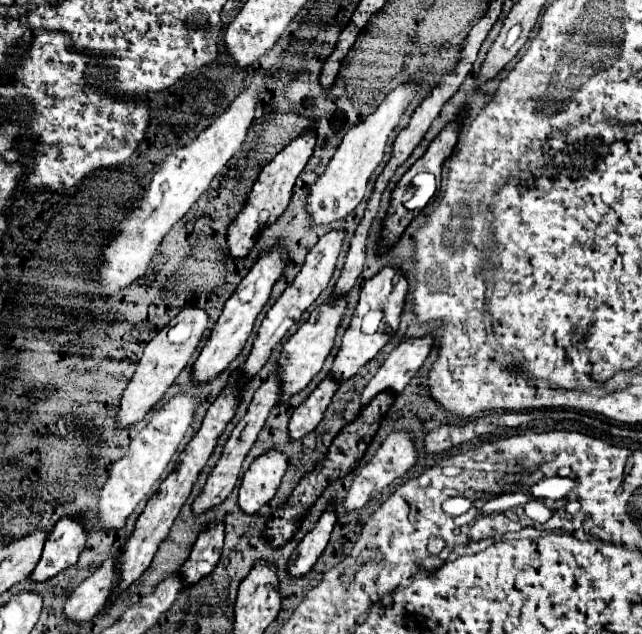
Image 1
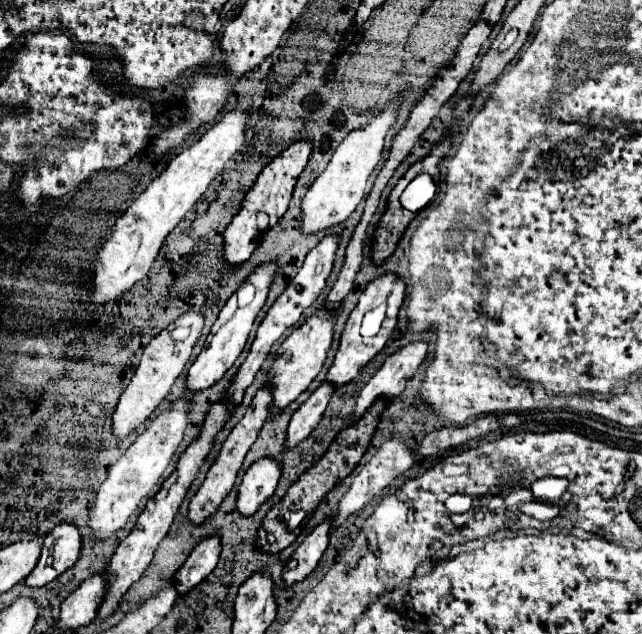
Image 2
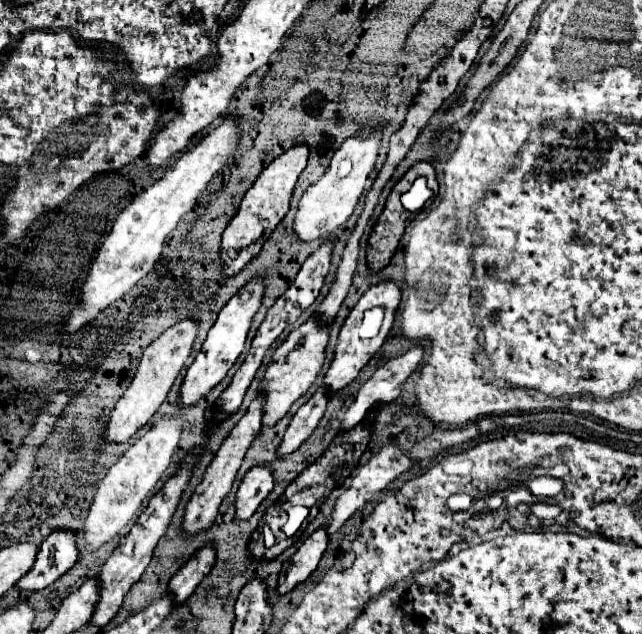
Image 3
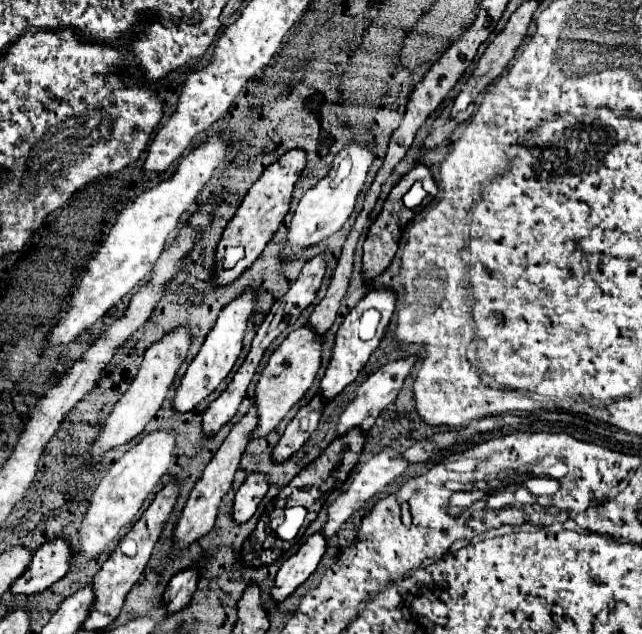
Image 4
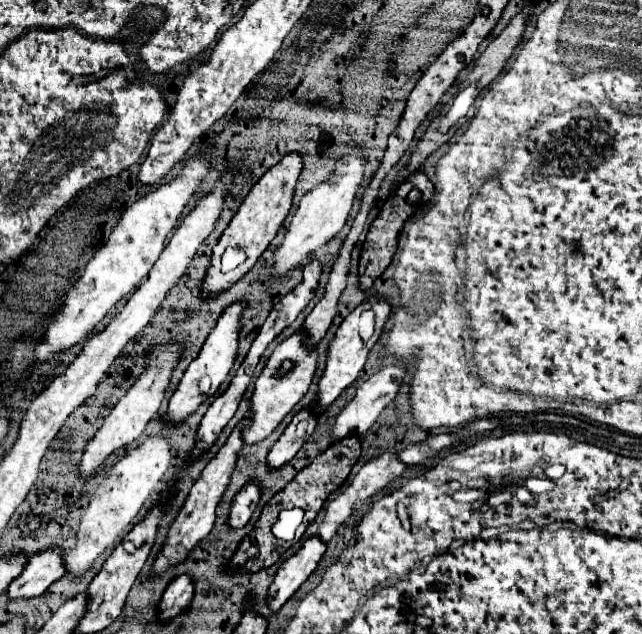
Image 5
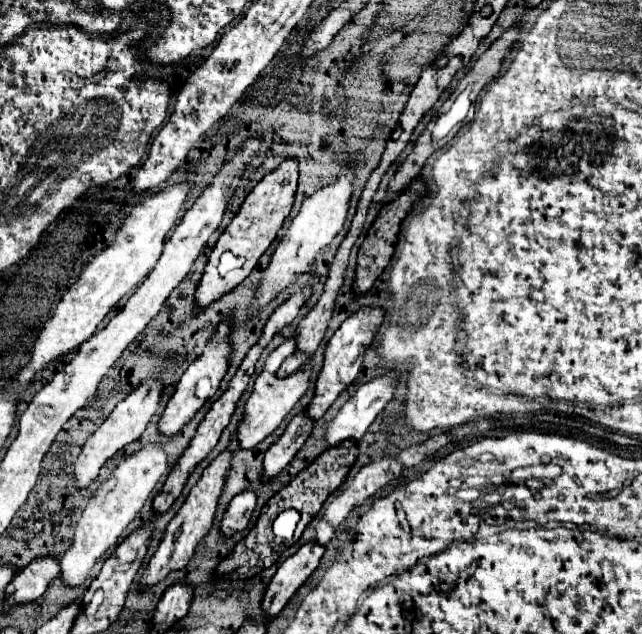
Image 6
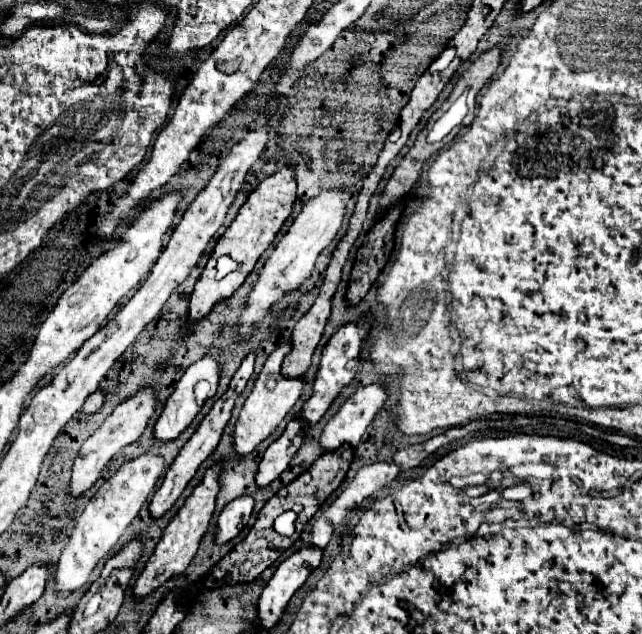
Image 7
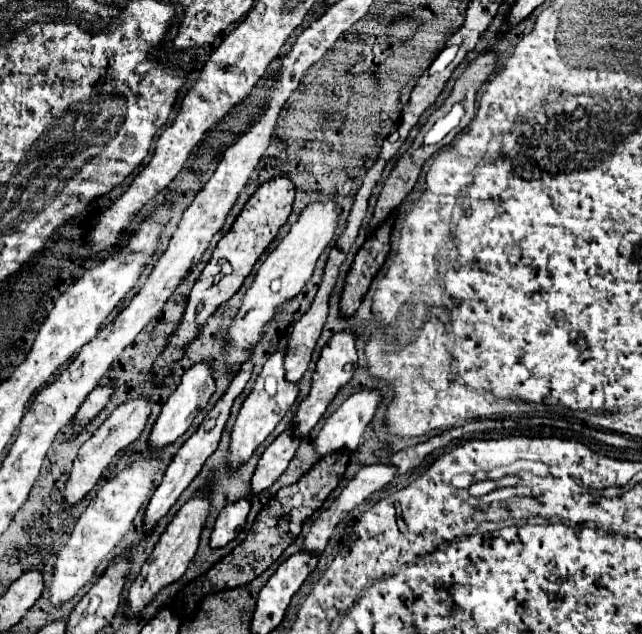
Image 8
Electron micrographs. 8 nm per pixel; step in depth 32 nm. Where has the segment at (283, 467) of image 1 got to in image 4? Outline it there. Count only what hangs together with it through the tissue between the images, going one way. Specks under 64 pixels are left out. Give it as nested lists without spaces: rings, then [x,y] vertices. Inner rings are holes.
[[[262,472],[248,474],[234,498],[234,520],[236,522],[250,520],[252,514],[256,512],[260,500],[266,496],[268,488],[270,488],[270,480],[266,474],[262,474]]]

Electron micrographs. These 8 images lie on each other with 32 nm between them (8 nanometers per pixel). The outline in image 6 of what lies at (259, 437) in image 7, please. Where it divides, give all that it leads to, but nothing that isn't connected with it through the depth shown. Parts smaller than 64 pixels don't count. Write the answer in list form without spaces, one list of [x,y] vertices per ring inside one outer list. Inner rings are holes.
[[[296,336],[288,338],[286,342],[282,342],[266,360],[264,370],[260,372],[260,376],[254,382],[254,392],[246,402],[246,412],[242,422],[238,424],[238,440],[240,440],[240,448],[252,448],[258,442],[262,442],[264,438],[268,438],[284,420],[284,416],[294,408],[294,404],[304,396],[304,392],[308,390],[308,382],[310,382],[310,374],[312,374],[312,360],[306,360],[306,364],[302,364],[300,370],[296,370],[294,374],[286,376],[286,378],[278,378],[278,368],[284,362],[284,358],[294,356],[298,352],[298,342]]]

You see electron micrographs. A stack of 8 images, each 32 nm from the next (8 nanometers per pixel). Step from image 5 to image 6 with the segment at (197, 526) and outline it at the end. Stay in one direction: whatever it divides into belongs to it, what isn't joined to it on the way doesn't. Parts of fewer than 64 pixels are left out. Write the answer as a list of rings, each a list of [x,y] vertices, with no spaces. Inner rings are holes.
[[[234,434],[232,440],[230,440],[230,444],[226,446],[226,450],[222,450],[222,452],[218,454],[218,458],[210,462],[210,466],[204,470],[202,478],[200,478],[200,480],[196,482],[196,486],[190,490],[190,494],[188,494],[186,502],[182,504],[180,512],[178,512],[178,514],[174,516],[174,520],[168,524],[166,536],[164,536],[164,540],[160,542],[156,554],[152,556],[152,560],[150,560],[150,564],[148,564],[148,570],[146,570],[146,572],[142,574],[142,578],[140,578],[142,588],[152,586],[152,584],[164,580],[164,576],[166,576],[170,570],[180,570],[180,568],[184,568],[184,566],[188,564],[188,560],[192,558],[194,548],[198,546],[198,542],[210,532],[210,526],[212,526],[212,522],[214,522],[216,504],[218,504],[218,498],[220,498],[220,494],[222,494],[222,490],[224,490],[224,486],[226,486],[226,478],[228,478],[228,472],[230,472],[230,468],[232,468],[230,462],[232,462],[232,456],[234,456],[234,452],[236,452],[238,448],[240,448],[240,442],[238,442],[238,438],[236,438],[236,434]]]

